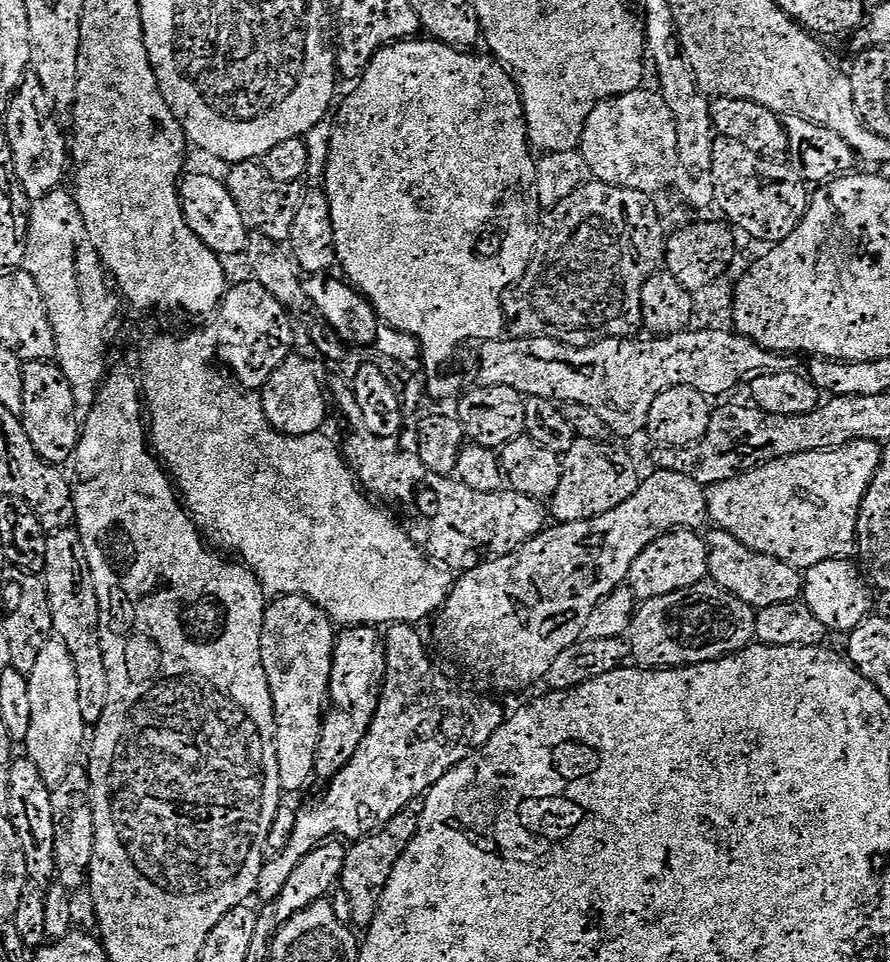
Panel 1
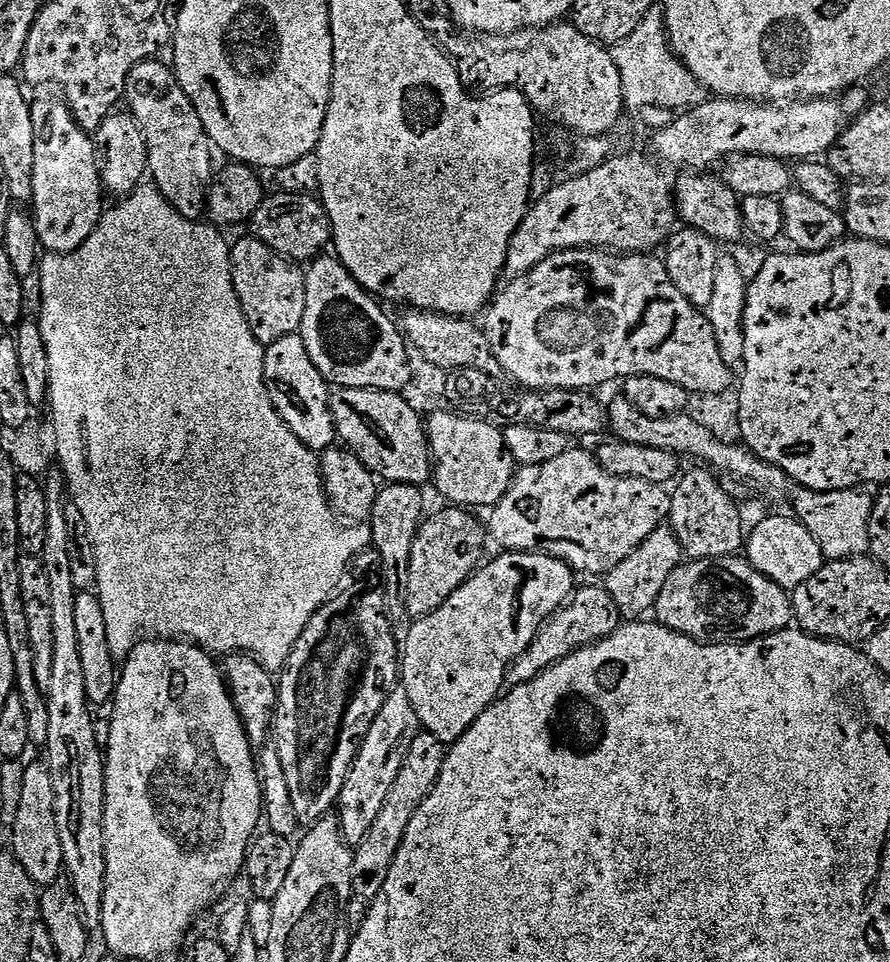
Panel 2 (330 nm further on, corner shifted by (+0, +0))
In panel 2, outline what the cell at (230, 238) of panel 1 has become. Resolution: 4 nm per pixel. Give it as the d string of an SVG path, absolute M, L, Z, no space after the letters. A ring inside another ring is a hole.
M163 59L143 60L130 70L130 78L124 87L124 100L130 115L138 122L142 134L146 138L148 151L148 171L151 183L187 220L199 221L208 211L208 189L212 187L214 167L212 168L212 152L214 145L202 126L202 118L198 118L198 110L194 110L194 102L186 98L186 90L178 82L175 71Z

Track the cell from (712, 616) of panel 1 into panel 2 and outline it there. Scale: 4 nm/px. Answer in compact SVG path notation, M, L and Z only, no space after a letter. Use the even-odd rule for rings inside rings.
M739 555L723 556L713 560L694 560L680 563L666 579L654 607L655 619L664 628L674 630L691 640L701 642L743 642L758 640L775 632L785 631L793 623L790 592L763 576L747 559Z

